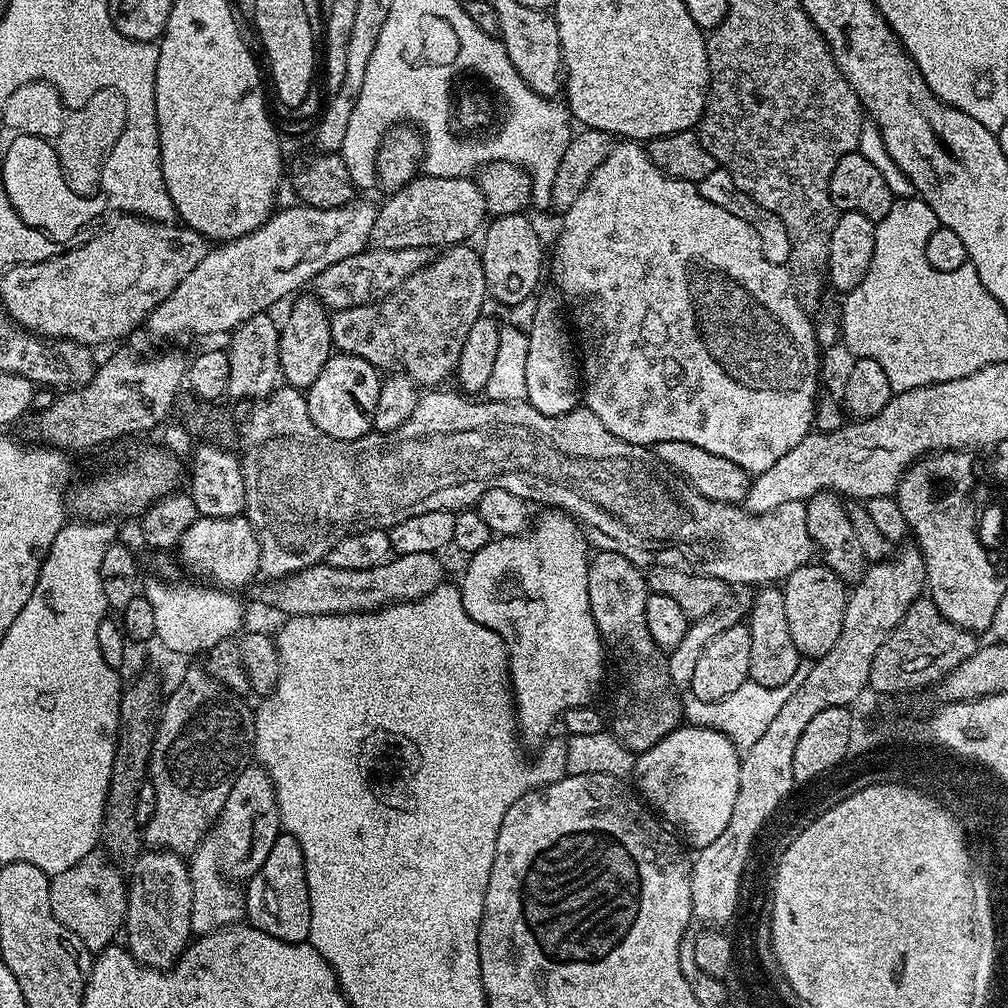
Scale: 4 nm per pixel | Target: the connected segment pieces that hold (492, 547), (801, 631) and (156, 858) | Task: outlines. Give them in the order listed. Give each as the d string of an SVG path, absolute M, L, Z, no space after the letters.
M544 510L541 513L519 536L493 538L482 550L471 553L469 560L472 561L464 572L464 581L458 584L466 614L474 622L497 632L508 652L510 691L514 697L518 732L525 741L543 741L552 723L555 720L557 723L566 710L589 703L600 688L604 656L606 660L606 649L590 614L590 548L584 533L567 512Z
M809 562L782 581L782 591L790 638L794 638L794 646L798 646L801 657L808 659L809 656L809 661L815 662L830 654L834 642L838 642L838 634L842 634L842 618L846 614L849 594L845 581L824 563Z
M163 850L141 851L130 866L126 883L128 909L122 932L125 937L128 935L128 951L146 968L172 967L194 936L190 926L192 887L185 857Z

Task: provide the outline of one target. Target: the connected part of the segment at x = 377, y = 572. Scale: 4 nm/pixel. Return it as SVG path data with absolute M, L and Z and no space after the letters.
M436 554L393 555L384 564L366 570L342 570L321 562L275 582L264 582L258 600L277 607L289 617L300 615L350 615L374 612L389 604L415 602L445 579L441 557Z

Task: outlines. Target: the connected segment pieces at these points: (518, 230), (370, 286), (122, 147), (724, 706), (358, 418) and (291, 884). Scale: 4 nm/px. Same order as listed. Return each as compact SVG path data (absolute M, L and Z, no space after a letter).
M518 212L495 217L482 232L484 245L479 245L478 251L482 270L486 274L488 296L500 304L524 304L528 299L531 301L541 287L539 284L540 271L544 268L544 248L540 245L540 236L536 233L535 226L526 217L527 215Z
M372 246L358 254L350 254L350 258L342 258L342 262L334 262L334 266L326 266L326 270L313 278L310 288L329 310L373 304L398 290L398 286L402 286L410 274L422 270L429 259L430 252L426 248L392 250Z
M156 118L150 120L136 120L134 126L127 126L124 137L118 140L117 149L112 153L112 160L108 161L105 169L104 183L105 198L117 213L130 216L142 216L149 220L168 222L176 216L176 207L170 202L170 194L166 190L166 182L162 178L160 165L160 131L156 125Z
M797 675L794 678L790 678L790 682L786 682L782 686L774 686L771 688L770 686L758 686L758 682L754 682L753 680L747 679L742 682L742 686L738 686L738 690L734 690L734 694L726 694L726 698L722 698L721 700L717 700L715 704L706 704L703 702L692 702L692 705L687 705L686 712L693 716L695 723L697 725L712 728L716 732L720 732L726 738L730 738L730 742L736 745L737 749L747 750L750 746L754 746L754 742L758 742L758 738L762 738L762 734L766 734L766 726L770 726L770 722L774 722L775 716L778 715L778 710L782 710L782 706L786 706L786 701L790 698L790 694L794 694L794 690L798 690L798 686L800 685L800 676Z
M337 351L326 362L326 366L322 366L322 374L318 374L318 378L314 378L306 390L308 413L314 426L335 440L362 438L373 431L374 406L378 406L381 383L381 373L370 362L366 362L366 358Z
M281 834L270 849L266 862L247 881L244 910L252 927L291 944L305 943L310 934L310 894L306 882L306 866L298 838Z

